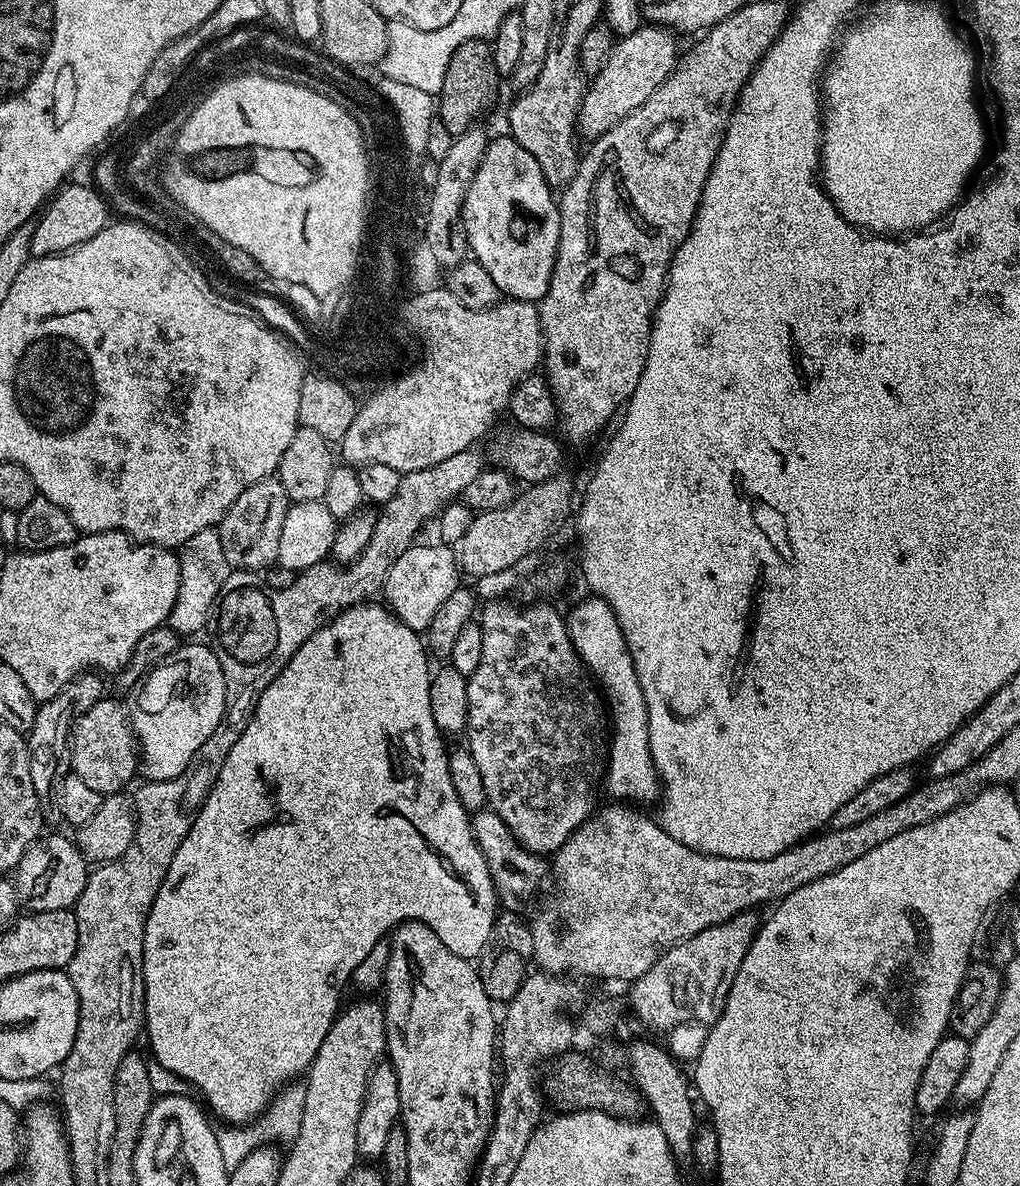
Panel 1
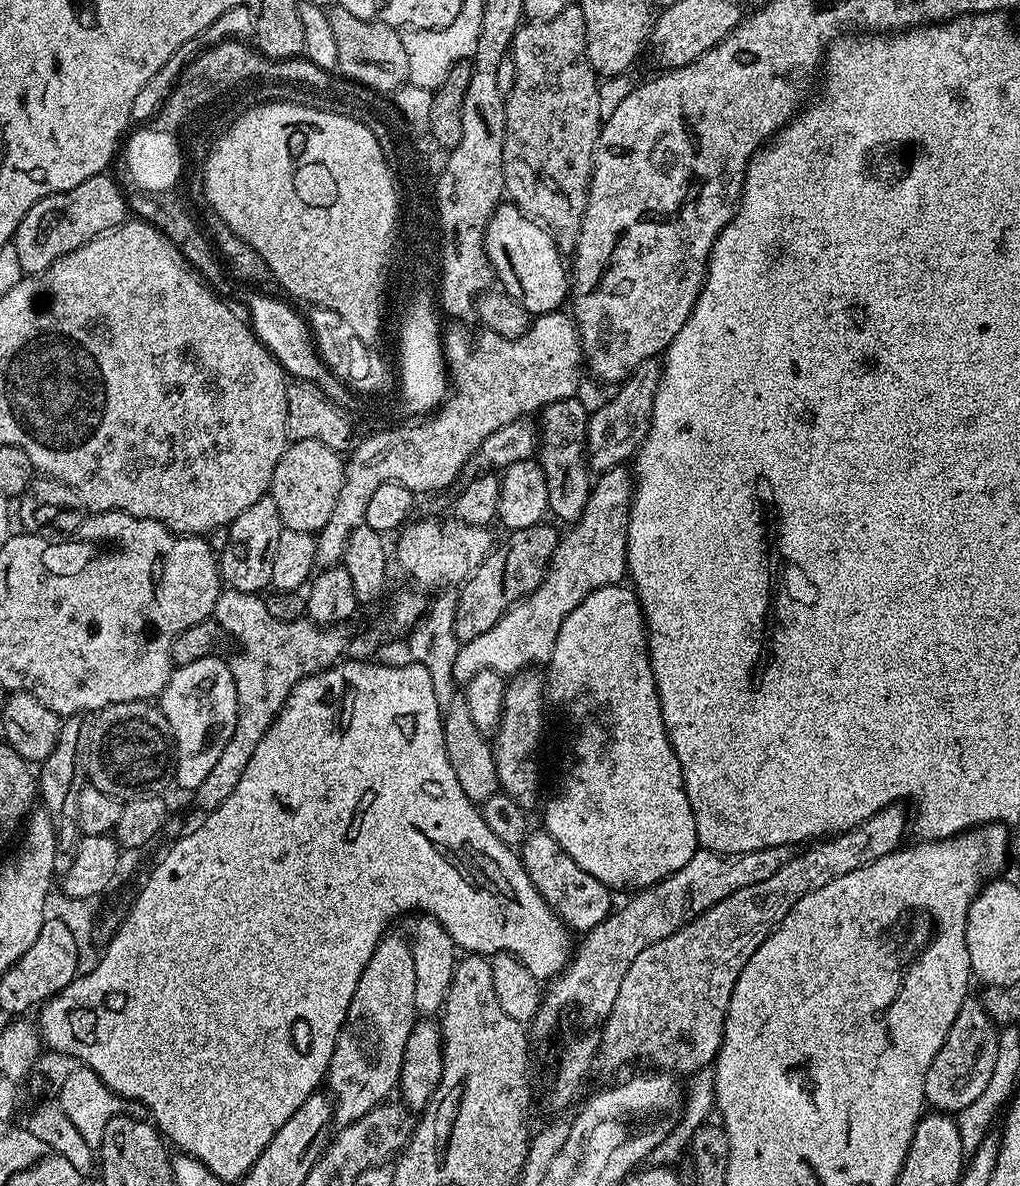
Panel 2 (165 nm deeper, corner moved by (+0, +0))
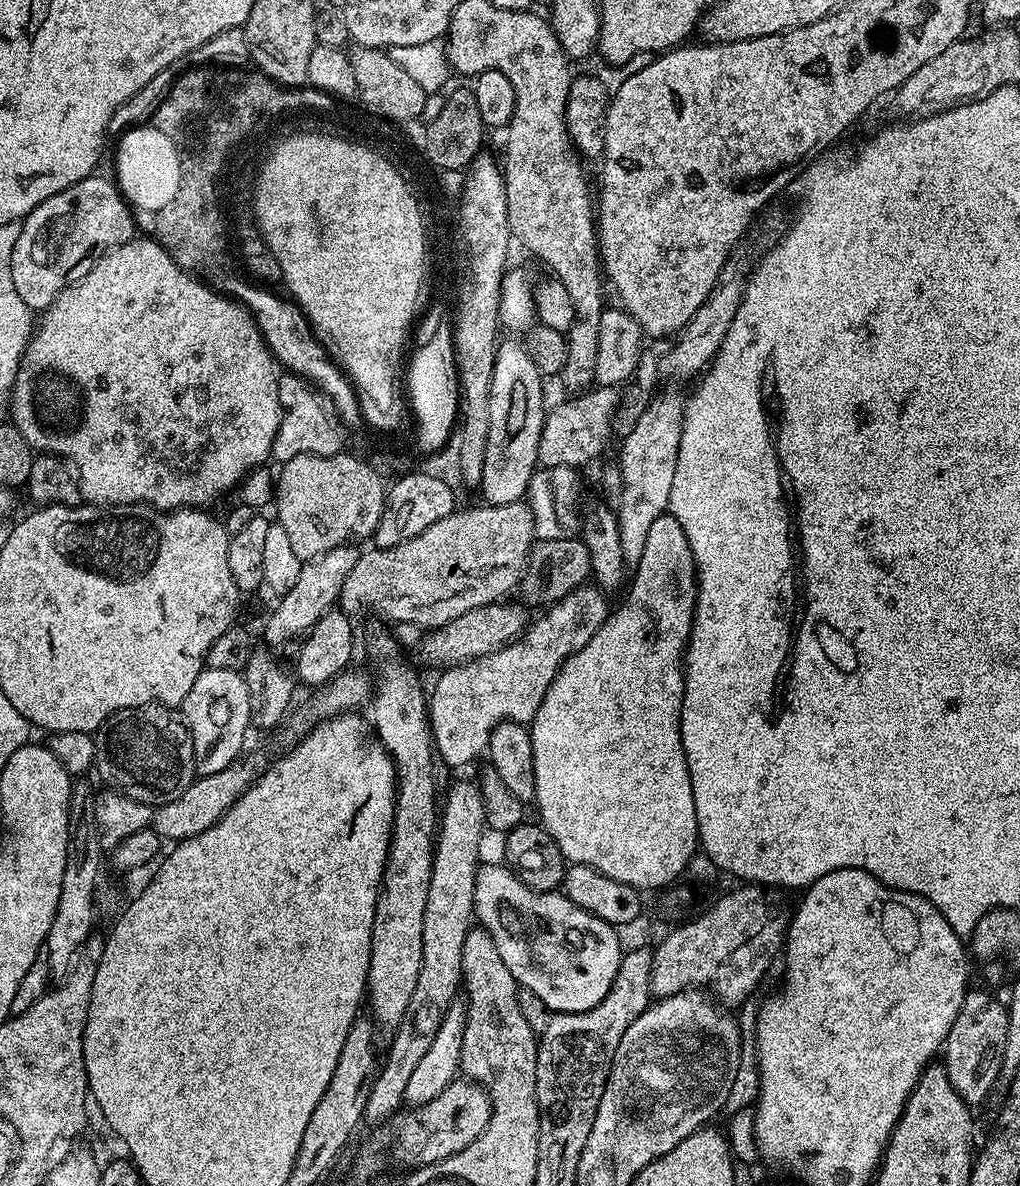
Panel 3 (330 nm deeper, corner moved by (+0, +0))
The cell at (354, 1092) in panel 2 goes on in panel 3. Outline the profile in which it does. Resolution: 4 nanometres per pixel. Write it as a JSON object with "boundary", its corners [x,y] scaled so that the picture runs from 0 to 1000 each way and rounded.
{"boundary":[[[369,533],[361,540],[361,550],[370,556],[367,586],[363,591],[363,610],[384,638],[388,658],[380,723],[376,728],[376,741],[367,767],[365,807],[359,834],[359,847],[365,849],[364,859],[374,868],[379,868],[387,868],[394,862],[394,855],[398,855],[398,847],[406,839],[410,818],[414,818],[414,777],[418,772],[418,754],[422,754],[424,720],[429,704],[429,671],[427,675],[420,587],[418,580],[412,578],[411,568],[388,554],[388,546],[390,540],[380,533]]]}

